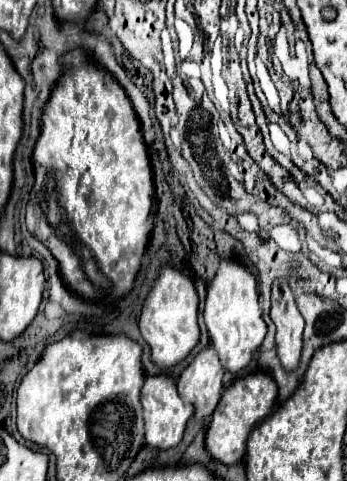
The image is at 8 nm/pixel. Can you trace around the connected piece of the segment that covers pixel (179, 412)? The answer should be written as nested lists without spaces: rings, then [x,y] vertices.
[[[165,374],[147,376],[141,388],[141,404],[143,404],[143,420],[145,420],[145,444],[151,448],[161,448],[161,450],[177,446],[185,432],[187,420],[193,416],[195,408],[181,400],[175,378]]]

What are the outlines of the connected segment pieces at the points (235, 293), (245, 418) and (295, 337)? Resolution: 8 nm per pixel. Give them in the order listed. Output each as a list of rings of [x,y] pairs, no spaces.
[[[223,260],[215,278],[207,286],[207,300],[203,310],[203,320],[209,330],[211,346],[217,350],[221,364],[229,372],[239,372],[251,360],[251,354],[261,346],[267,326],[261,318],[257,282],[253,274],[235,260]]]
[[[257,372],[257,374],[249,374],[249,376],[235,380],[229,388],[225,388],[209,420],[209,428],[205,434],[207,452],[223,464],[239,462],[245,456],[245,444],[247,444],[249,432],[253,430],[257,422],[261,422],[273,410],[275,400],[277,400],[277,384],[273,382],[269,374]]]
[[[275,280],[271,288],[271,320],[277,326],[277,354],[285,370],[293,370],[301,356],[303,316],[295,304],[287,280]]]

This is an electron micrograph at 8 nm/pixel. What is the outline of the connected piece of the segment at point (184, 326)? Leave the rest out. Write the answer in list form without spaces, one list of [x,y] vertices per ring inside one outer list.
[[[163,266],[145,298],[145,304],[139,316],[141,336],[151,346],[151,360],[159,368],[175,366],[177,362],[187,358],[187,354],[199,342],[197,306],[199,306],[199,298],[197,298],[193,280],[171,266]]]

